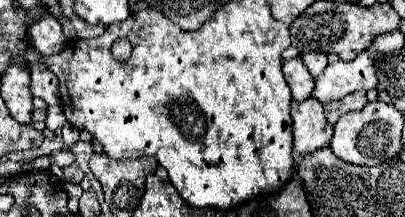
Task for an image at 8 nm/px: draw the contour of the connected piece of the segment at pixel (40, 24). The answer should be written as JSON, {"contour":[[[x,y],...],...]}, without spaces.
{"contour":[[[42,16],[30,28],[30,40],[42,56],[54,56],[68,44],[68,40],[54,16]]]}

